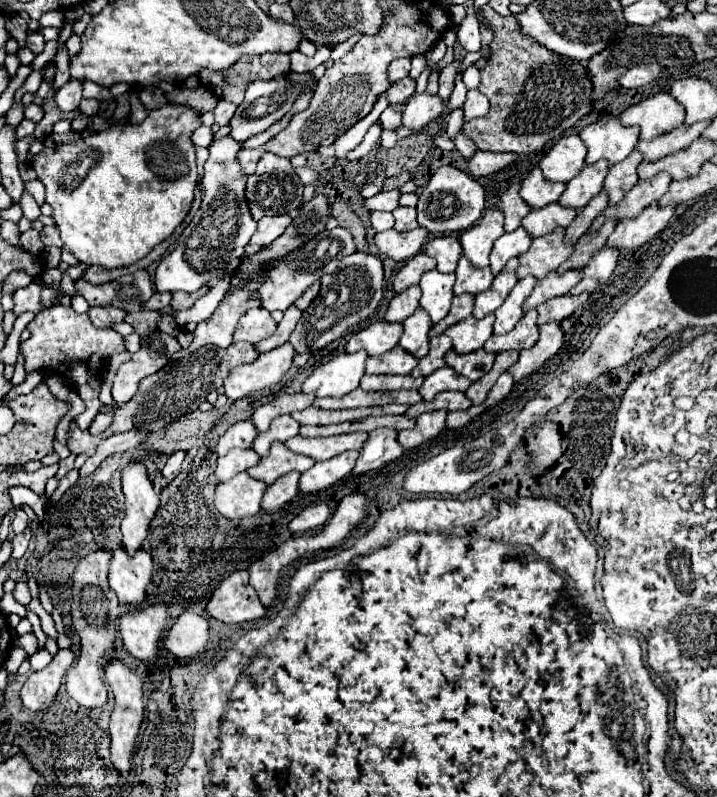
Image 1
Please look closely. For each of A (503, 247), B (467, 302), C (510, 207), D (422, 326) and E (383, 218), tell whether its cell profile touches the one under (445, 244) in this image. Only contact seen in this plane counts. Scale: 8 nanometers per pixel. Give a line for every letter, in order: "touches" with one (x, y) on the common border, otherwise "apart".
A: apart
B: apart
C: apart
D: apart
E: apart

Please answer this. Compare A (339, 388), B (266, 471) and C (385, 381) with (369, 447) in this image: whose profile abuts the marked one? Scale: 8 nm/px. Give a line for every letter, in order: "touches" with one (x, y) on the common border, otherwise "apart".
A: apart
B: apart
C: apart

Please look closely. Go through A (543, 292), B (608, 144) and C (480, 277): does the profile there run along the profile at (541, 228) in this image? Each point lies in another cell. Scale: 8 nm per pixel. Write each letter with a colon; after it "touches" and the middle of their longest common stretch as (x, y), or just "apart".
A: apart
B: apart
C: apart

